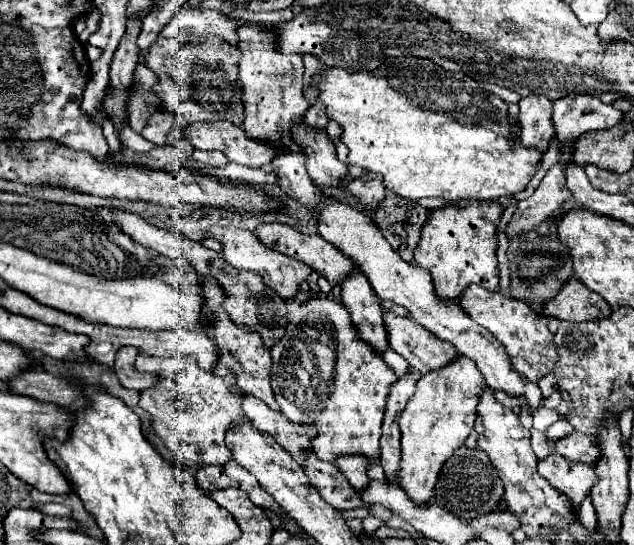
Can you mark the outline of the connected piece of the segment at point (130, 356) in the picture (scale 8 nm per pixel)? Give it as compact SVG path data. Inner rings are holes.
M124 346L118 350L116 354L116 362L114 362L114 370L116 370L116 376L120 380L120 384L124 384L126 388L134 388L138 392L144 392L152 386L158 384L158 378L148 372L140 372L136 368L136 358L138 358L138 350L132 348L132 346Z

